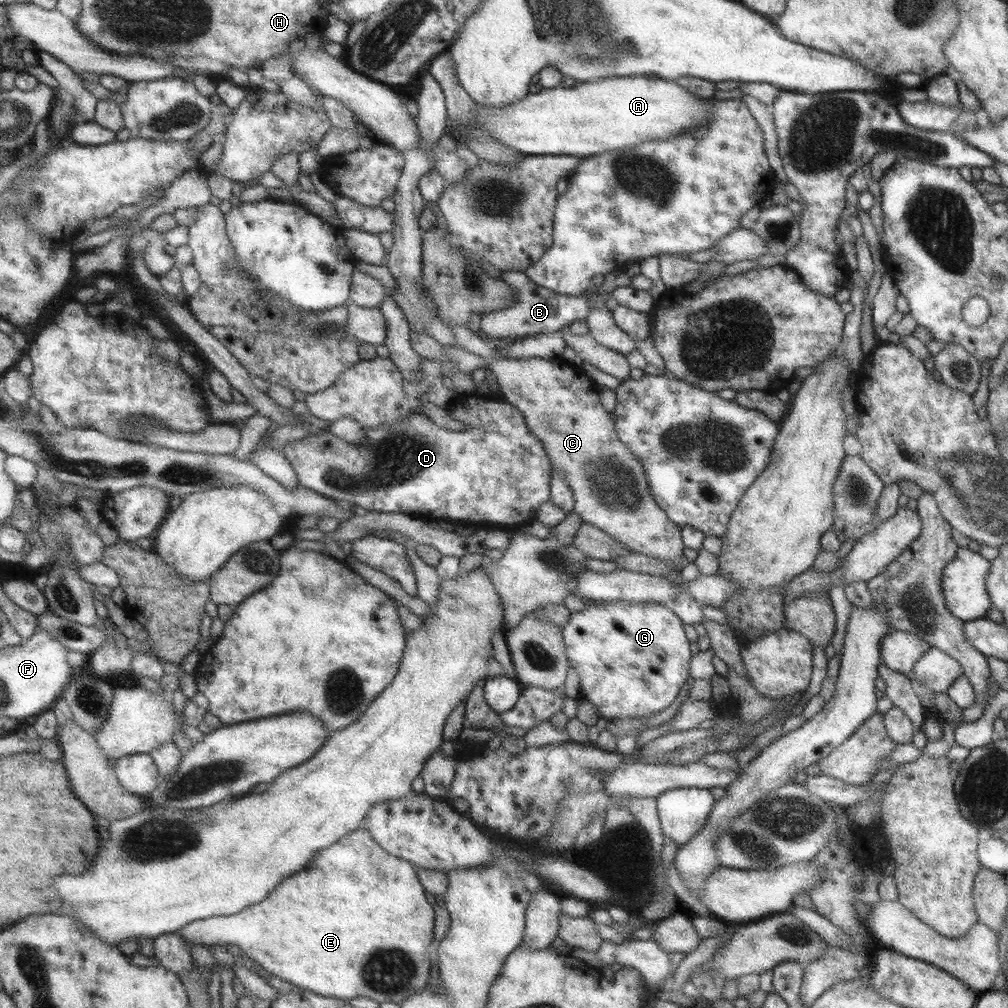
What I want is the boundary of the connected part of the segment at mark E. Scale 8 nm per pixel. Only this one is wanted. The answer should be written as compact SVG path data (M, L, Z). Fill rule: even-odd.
M360 828L356 831L347 832L346 836L338 839L336 844L328 848L319 850L300 872L294 873L285 878L270 894L268 898L258 904L244 908L243 911L237 912L230 916L212 916L207 919L195 920L187 927L181 928L181 935L192 944L204 944L212 946L213 944L239 946L242 954L256 960L259 966L262 966L268 973L275 974L290 984L300 989L308 990L325 997L338 997L344 1002L358 996L367 996L376 1000L376 1002L395 1002L401 1004L411 994L423 990L428 985L430 977L430 944L434 942L434 924L435 912L433 905L426 899L426 890L419 881L416 866L407 860L394 856L385 851L370 831L366 828Z

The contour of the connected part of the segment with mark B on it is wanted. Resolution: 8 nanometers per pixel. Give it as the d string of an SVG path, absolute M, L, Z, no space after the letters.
M502 270L501 278L504 279L517 294L517 300L508 308L502 308L484 314L481 319L481 332L483 337L491 340L490 346L496 349L494 342L498 338L518 338L537 335L538 333L551 333L569 328L574 320L585 319L589 311L589 300L585 293L578 296L558 294L543 286L536 285L524 271Z

